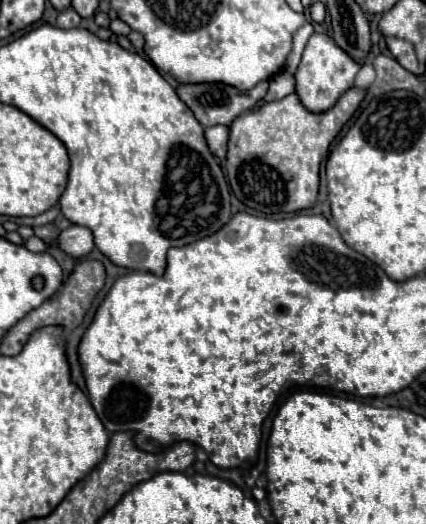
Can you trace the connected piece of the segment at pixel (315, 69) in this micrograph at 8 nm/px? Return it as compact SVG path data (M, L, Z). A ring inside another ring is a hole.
M314 33L308 43L306 49L302 53L302 61L296 69L296 93L300 95L300 101L304 103L306 109L310 111L328 111L338 97L350 89L354 85L354 77L360 71L362 63L352 59L344 49L340 49L334 39L326 33Z

